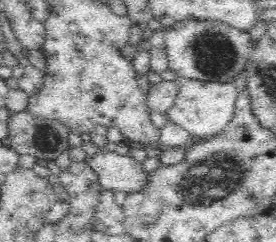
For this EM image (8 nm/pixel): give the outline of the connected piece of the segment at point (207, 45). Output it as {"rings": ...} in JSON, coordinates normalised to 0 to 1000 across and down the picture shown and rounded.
{"rings":[[[685,70],[601,112],[598,128],[591,215],[605,231],[605,289],[627,293],[645,335],[848,335],[848,318],[895,277],[917,207],[891,128],[768,74]]]}

